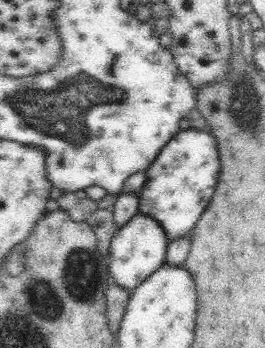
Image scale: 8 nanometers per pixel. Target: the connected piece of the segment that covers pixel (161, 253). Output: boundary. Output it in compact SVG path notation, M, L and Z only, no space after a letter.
M139 211L113 234L110 251L104 263L105 270L111 274L112 280L117 285L133 293L138 285L166 263L168 240L161 224L155 218Z

